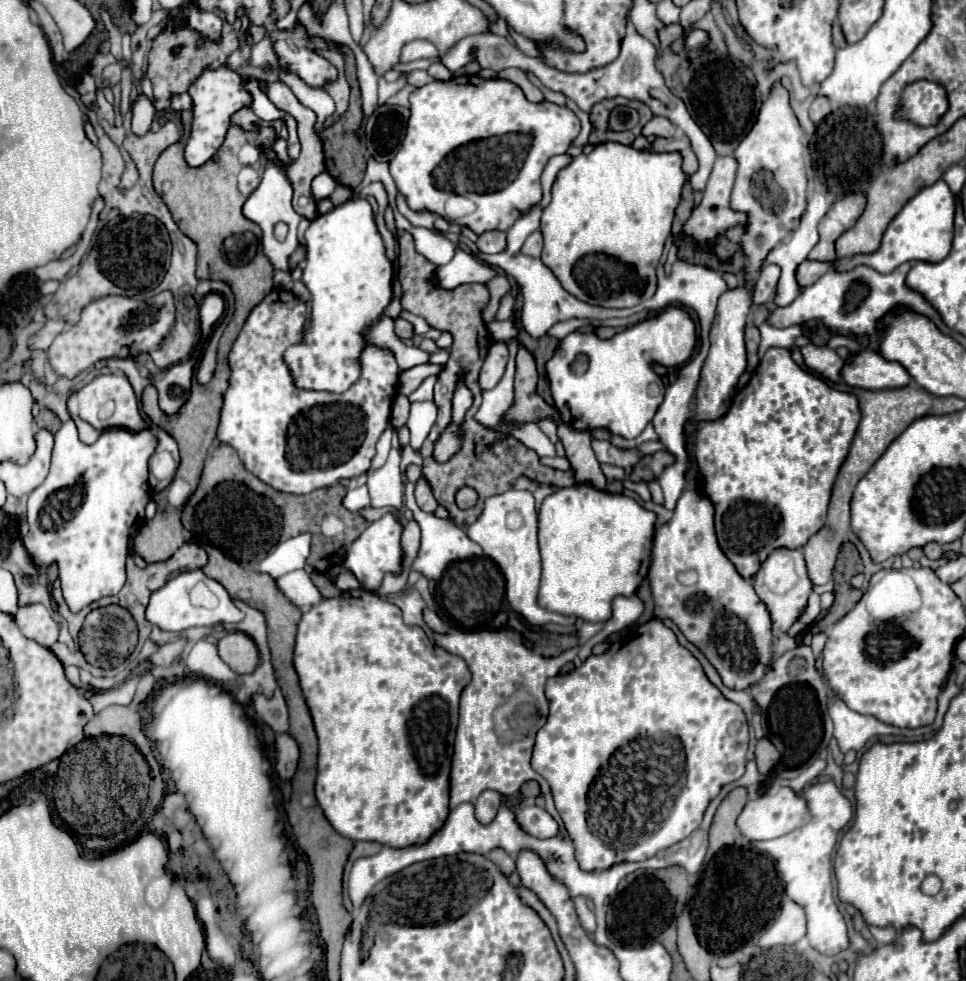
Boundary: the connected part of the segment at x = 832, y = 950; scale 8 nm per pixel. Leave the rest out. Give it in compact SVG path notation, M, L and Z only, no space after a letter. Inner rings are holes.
M832 780L818 782L814 786L808 786L802 796L808 800L810 808L810 820L780 838L768 840L768 842L752 842L754 850L766 852L774 858L776 868L782 874L786 894L800 902L806 910L808 918L808 942L812 948L816 948L822 954L838 954L844 948L848 948L848 934L846 924L836 908L836 902L832 898L832 850L838 840L838 832L850 822L852 818L852 804L848 798L842 796L842 792L836 788Z

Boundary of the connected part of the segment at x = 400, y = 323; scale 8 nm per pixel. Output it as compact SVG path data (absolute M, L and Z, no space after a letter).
M396 318L394 324L396 324L396 334L398 334L398 338L408 340L408 338L414 336L414 326L412 326L408 320L404 320L404 318Z

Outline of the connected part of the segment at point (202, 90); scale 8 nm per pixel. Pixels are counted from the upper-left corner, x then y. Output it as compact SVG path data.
M222 64L218 68L206 68L194 84L190 84L188 94L192 96L194 102L194 122L192 122L192 132L186 144L186 162L192 168L204 166L224 144L226 132L232 126L232 114L236 114L242 108L252 106L252 94L246 90L246 82L252 80L250 76L238 74L232 70L228 64Z

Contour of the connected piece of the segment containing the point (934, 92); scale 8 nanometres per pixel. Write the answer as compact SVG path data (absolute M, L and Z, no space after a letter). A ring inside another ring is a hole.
M918 80L912 86L906 86L902 94L900 116L912 120L918 126L936 124L942 114L948 110L948 98L942 86L932 82Z

